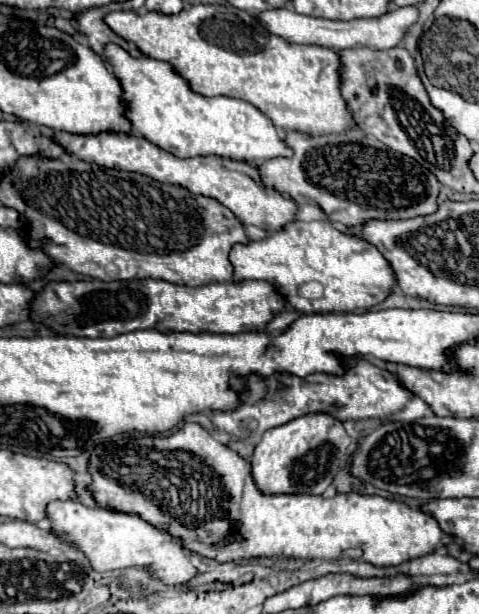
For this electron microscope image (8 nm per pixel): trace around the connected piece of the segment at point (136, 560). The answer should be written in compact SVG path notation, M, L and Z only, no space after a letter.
M68 500L48 504L48 522L54 526L56 534L78 546L88 556L96 572L142 566L150 572L150 576L170 586L186 584L200 572L192 564L192 552L188 548L182 548L182 540L174 540L174 536L170 536L168 532L154 528L150 522L134 514L88 508L76 500Z

